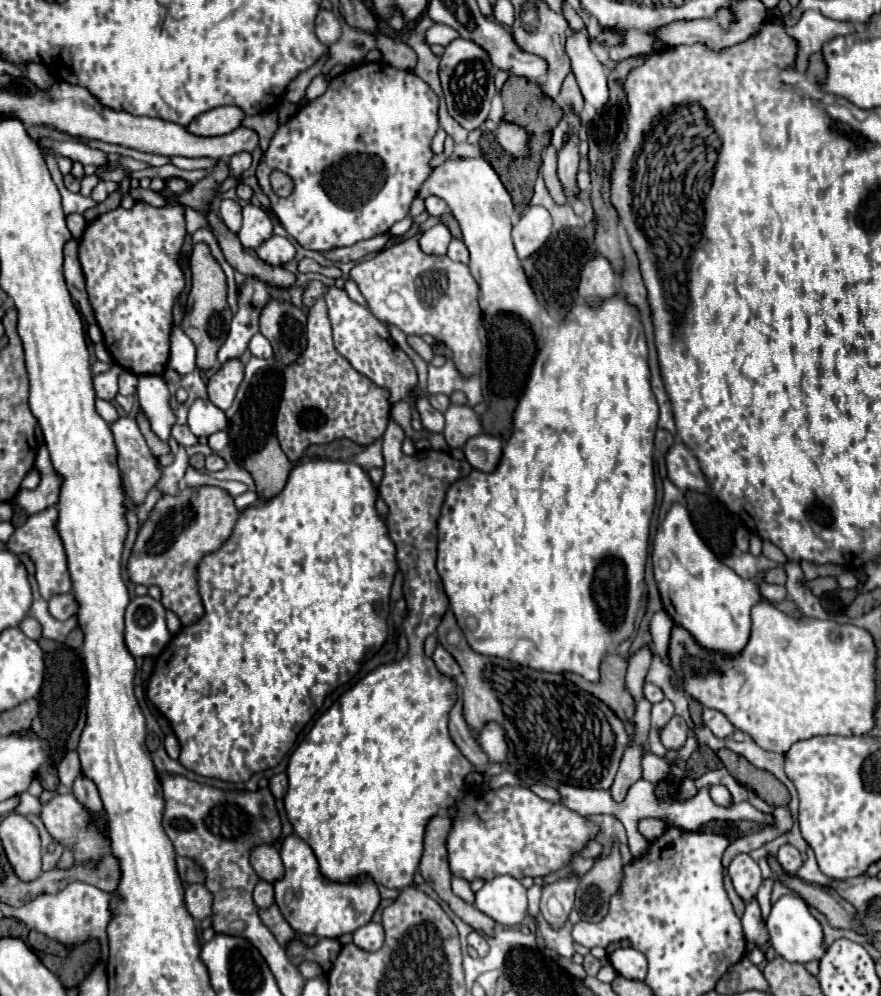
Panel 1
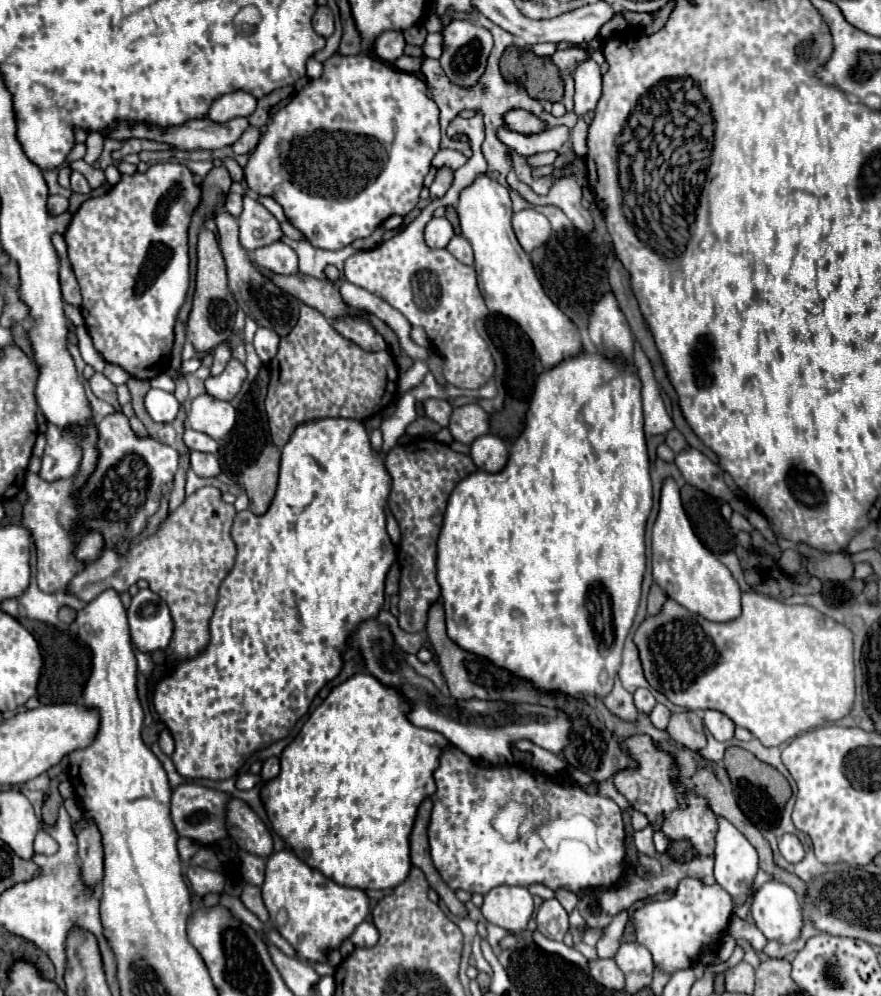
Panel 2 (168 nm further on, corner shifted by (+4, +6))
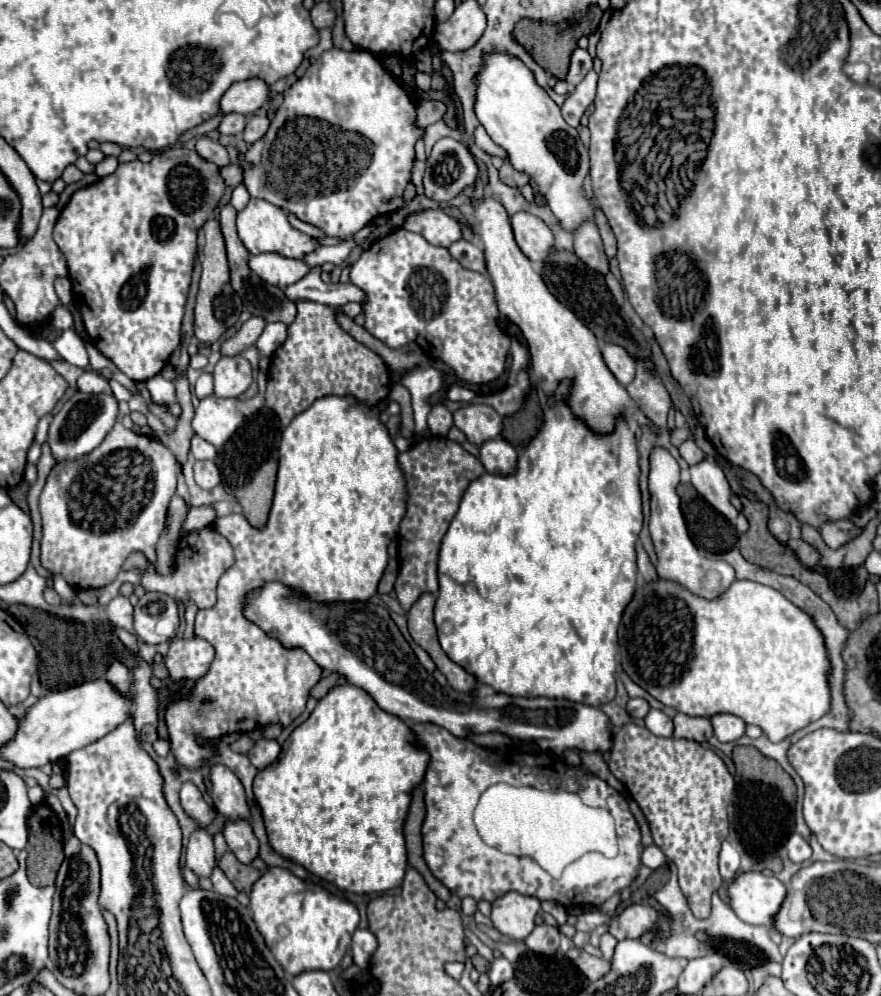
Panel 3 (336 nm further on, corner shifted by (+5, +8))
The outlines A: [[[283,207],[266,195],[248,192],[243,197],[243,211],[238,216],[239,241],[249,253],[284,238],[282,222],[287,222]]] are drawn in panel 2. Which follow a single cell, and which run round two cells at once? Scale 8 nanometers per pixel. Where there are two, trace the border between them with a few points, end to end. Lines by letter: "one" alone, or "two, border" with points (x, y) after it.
A: two, border (256, 195), (256, 198), (280, 223)

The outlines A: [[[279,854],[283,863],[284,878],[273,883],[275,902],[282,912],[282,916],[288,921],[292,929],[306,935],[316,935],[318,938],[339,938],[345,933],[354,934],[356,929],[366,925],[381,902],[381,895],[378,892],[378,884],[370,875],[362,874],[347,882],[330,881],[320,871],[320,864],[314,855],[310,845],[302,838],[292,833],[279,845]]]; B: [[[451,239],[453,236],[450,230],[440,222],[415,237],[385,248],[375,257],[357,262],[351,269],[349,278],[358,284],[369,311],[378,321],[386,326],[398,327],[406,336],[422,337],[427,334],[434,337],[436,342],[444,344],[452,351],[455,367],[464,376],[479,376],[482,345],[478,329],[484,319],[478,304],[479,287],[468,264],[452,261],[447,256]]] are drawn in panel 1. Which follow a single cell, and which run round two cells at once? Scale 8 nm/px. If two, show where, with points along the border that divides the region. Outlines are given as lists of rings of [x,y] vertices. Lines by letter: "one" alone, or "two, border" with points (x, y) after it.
A: one
B: two, border (418, 235), (418, 244), (421, 250), (428, 254), (446, 254)

